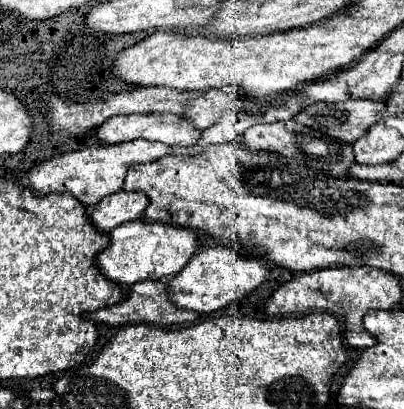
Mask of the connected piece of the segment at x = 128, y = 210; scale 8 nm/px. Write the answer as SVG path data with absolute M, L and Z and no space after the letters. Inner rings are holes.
M118 191L118 193L102 199L102 203L94 205L90 209L90 219L96 229L110 233L114 227L118 227L126 221L142 219L148 205L150 205L150 199L144 193Z

